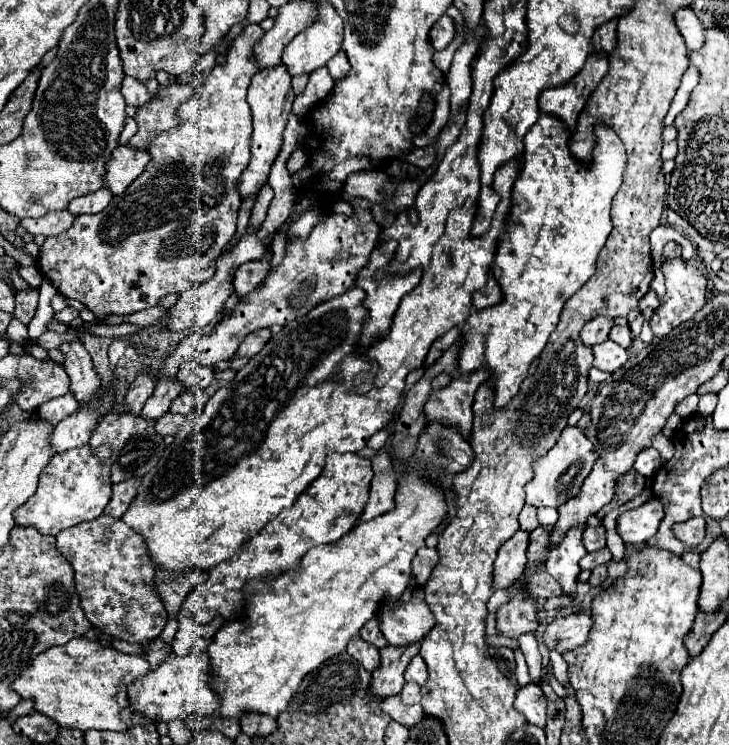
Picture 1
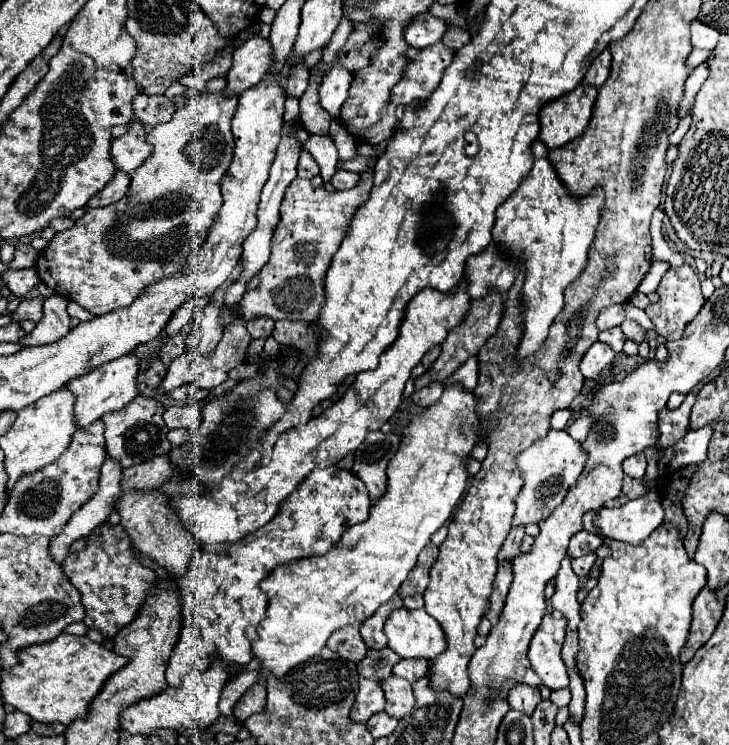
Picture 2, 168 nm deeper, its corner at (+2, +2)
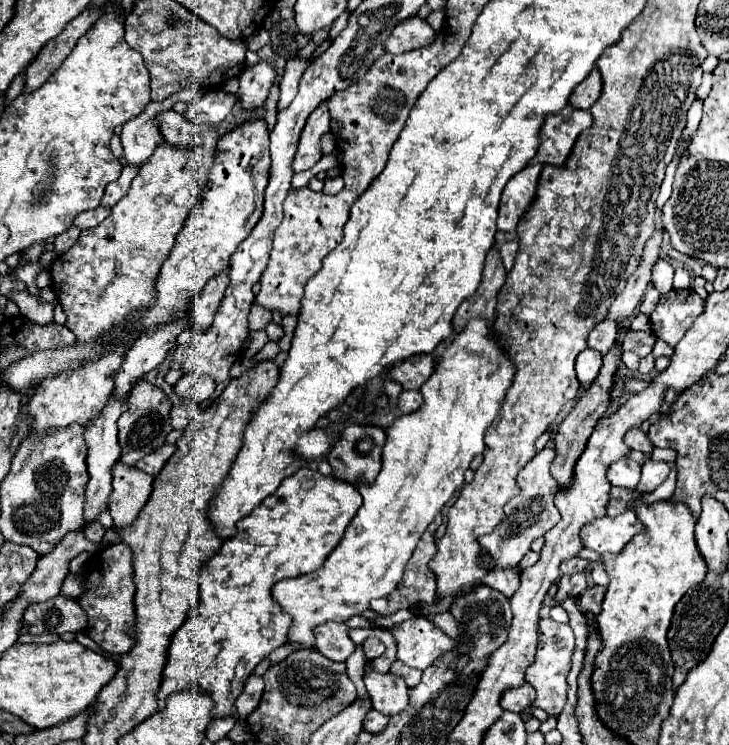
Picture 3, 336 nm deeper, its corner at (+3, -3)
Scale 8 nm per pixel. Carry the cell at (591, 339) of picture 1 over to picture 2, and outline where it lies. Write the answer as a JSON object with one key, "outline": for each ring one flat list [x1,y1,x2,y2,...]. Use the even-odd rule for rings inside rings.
{"outline":[[619,303,619,305,611,305,611,307,603,309,601,315,599,315,599,319,597,319,599,331,605,331,605,329,611,329,611,327,621,325,621,321,625,319,625,309,623,307,625,305]]}

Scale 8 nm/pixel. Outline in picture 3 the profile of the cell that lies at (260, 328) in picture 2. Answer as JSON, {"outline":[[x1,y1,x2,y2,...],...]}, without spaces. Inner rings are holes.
{"outline":[[258,304,252,306,252,310,250,310,250,318,248,318,248,322,250,322,250,330,252,330,252,332,256,332,256,330,264,330,266,324,268,324,270,320,272,320,272,314,270,314,270,312,262,310,262,306,258,306]]}

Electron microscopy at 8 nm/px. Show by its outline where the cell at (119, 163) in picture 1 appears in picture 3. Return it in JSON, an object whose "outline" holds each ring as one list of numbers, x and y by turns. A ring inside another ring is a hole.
{"outline":[[178,92,164,100,164,102,150,102,144,112,132,120,128,120,124,126,122,126,122,134,120,134,120,140,122,140,122,148,124,148,124,158,128,164,134,164,134,166,140,166,144,164,152,154,154,154,154,148,164,140,162,134,158,134,158,130,154,130,154,114,162,112,162,110,170,110,174,102,178,102,180,96]]}

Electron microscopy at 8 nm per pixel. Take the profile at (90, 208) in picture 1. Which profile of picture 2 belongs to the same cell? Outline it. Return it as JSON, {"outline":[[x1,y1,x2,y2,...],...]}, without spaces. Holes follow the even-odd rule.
{"outline":[[117,171,117,175,105,185,105,189,101,193,97,193,87,203,87,207,107,207,107,205,119,201,129,191,129,183,131,183,131,177,127,173,123,173,123,171]]}

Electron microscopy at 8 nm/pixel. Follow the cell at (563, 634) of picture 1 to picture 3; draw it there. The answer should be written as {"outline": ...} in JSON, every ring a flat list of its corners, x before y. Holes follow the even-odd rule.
{"outline":[[544,618,538,624,538,634,540,634,540,640,538,640,536,658,534,658,534,664,530,666,530,670,526,670,526,682,530,682,534,686,536,700,534,700,534,706,530,706,530,710,524,710,520,714,524,720,530,718,530,712,536,706,544,708,548,714,558,718,558,714,562,712,562,706,566,704,566,690,568,690,566,676,568,676,568,670,570,670,570,654,576,647,575,637,569,624,559,625,550,618]]}

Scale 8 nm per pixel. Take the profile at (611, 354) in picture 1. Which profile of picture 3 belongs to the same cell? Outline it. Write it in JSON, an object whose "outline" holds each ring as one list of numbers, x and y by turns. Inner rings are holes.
{"outline":[[586,348,582,354,576,358,576,374,580,384,592,384,594,378,598,376,602,366,602,354,598,354,592,348]]}

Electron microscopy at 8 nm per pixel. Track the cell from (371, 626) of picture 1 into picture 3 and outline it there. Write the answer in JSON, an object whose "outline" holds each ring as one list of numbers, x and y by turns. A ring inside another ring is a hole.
{"outline":[[368,638,368,640,364,640,364,642,362,642,362,648,364,648,364,654,366,654,368,660,378,658,378,656,382,656,382,652,384,652,384,644,382,644,378,638]]}

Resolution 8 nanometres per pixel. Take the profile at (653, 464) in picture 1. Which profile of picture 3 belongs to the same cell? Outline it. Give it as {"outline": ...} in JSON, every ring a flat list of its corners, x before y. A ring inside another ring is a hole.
{"outline":[[624,458,622,462,614,462,608,470,610,484,622,486,622,488,636,488,640,482,640,464,636,464,630,458]]}

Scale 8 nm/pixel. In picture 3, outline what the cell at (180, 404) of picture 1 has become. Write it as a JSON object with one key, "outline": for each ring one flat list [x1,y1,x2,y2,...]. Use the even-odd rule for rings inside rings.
{"outline":[[188,374,178,380,174,386,174,392,180,398,188,398,192,402,204,402,212,396,216,384,210,382,210,378,198,378,198,374]]}

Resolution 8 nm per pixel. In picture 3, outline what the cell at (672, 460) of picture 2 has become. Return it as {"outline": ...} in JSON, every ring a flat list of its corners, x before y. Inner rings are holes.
{"outline":[[646,460,644,466,642,466,642,478,640,478,640,484,636,486,636,490,640,492,652,492,654,488,658,488,670,474,670,464,660,460]]}

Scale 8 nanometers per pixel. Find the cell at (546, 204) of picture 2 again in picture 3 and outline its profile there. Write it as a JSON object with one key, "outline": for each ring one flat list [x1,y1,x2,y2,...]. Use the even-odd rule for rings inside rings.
{"outline":[[528,164,524,170,520,170,516,176,510,178,500,200,498,230,516,232,520,218,536,200,540,172,542,172,542,164]]}

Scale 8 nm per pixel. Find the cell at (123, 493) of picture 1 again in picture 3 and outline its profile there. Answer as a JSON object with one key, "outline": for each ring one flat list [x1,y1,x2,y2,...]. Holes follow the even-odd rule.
{"outline":[[164,444,162,450,156,450,156,454,150,454,146,458,142,458,142,462,138,462,138,470,150,474,150,476,158,476,158,472,164,468,164,464,170,460,170,456,176,452,174,444]]}

